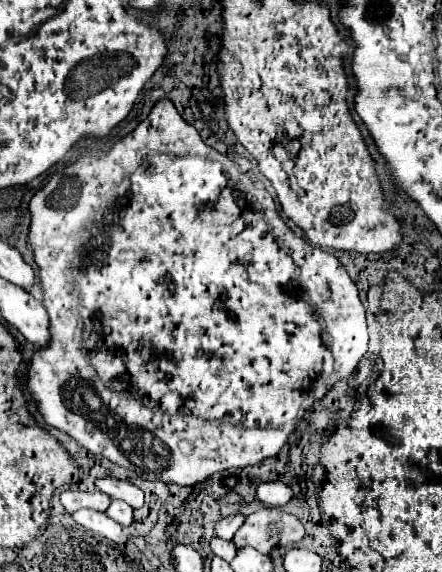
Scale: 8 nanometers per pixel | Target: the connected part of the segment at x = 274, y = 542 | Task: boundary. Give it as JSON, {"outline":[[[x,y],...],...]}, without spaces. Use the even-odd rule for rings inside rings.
{"outline":[[[265,506],[247,516],[233,542],[237,548],[251,546],[261,554],[269,554],[277,546],[295,546],[303,536],[305,528],[297,516],[281,508]]]}

